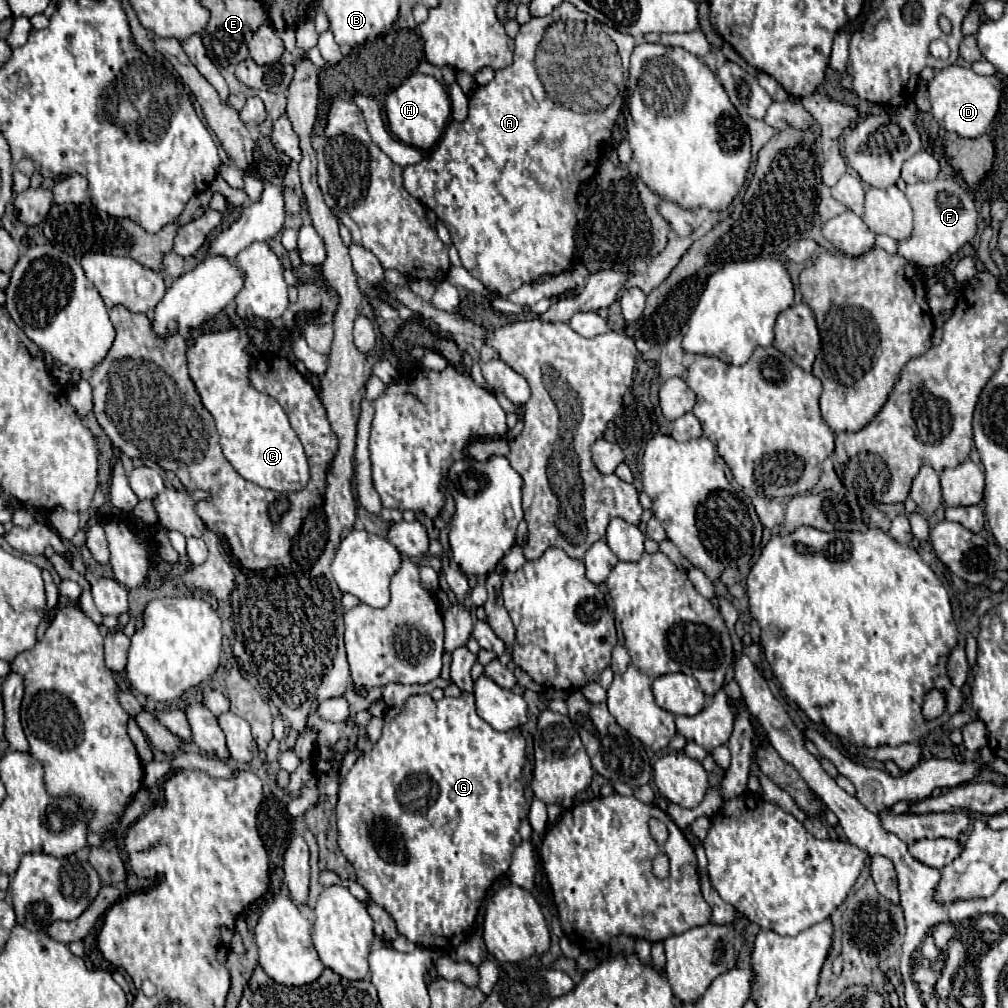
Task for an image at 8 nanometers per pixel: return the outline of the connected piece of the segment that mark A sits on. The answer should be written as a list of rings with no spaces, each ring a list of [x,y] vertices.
[[[563,1],[560,6],[555,8],[555,12],[552,16],[544,16],[544,18],[532,18],[528,24],[524,24],[518,32],[518,36],[514,38],[514,64],[504,68],[504,70],[498,70],[496,72],[496,78],[486,84],[486,86],[476,86],[470,94],[470,112],[468,112],[468,118],[464,122],[450,122],[444,136],[440,138],[436,150],[430,154],[430,158],[418,162],[418,164],[412,164],[412,166],[406,166],[404,168],[404,188],[414,196],[418,198],[422,204],[426,204],[428,208],[432,208],[438,218],[444,222],[444,226],[448,228],[450,236],[452,236],[452,242],[460,254],[460,260],[462,260],[462,266],[472,274],[476,276],[478,280],[482,280],[488,288],[492,290],[498,290],[500,294],[508,294],[516,288],[520,288],[522,284],[528,284],[528,282],[536,282],[540,276],[544,274],[560,274],[560,272],[566,272],[572,268],[574,264],[574,228],[576,228],[576,210],[578,210],[578,188],[580,188],[580,182],[594,176],[594,172],[598,170],[598,144],[608,140],[612,136],[612,126],[616,122],[619,114],[622,111],[624,99],[620,96],[614,100],[612,106],[608,106],[606,110],[602,112],[590,112],[590,116],[586,114],[576,114],[576,112],[570,112],[558,104],[554,104],[548,96],[546,96],[546,90],[542,86],[542,82],[538,80],[538,74],[536,74],[536,68],[534,68],[534,52],[536,52],[536,46],[540,44],[542,36],[544,36],[544,30],[548,28],[548,24],[552,24],[554,21],[562,21],[569,19],[575,19],[577,17],[580,21],[594,21],[587,13],[578,10],[572,3]]]

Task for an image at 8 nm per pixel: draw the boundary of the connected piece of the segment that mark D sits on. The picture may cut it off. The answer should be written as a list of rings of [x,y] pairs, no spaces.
[[[956,64],[942,68],[928,84],[928,96],[936,122],[962,138],[978,138],[989,131],[998,112],[1001,95],[1002,84],[998,76],[980,76],[974,70]]]

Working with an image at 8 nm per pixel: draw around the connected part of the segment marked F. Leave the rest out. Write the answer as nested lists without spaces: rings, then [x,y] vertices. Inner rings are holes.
[[[936,178],[932,182],[918,182],[918,184],[908,184],[906,186],[906,198],[914,210],[914,228],[910,238],[900,240],[898,242],[898,254],[902,258],[906,258],[910,264],[916,266],[938,266],[944,260],[950,258],[950,254],[954,254],[958,248],[962,248],[966,242],[970,242],[976,234],[976,208],[974,208],[974,200],[970,196],[970,192],[952,178]]]

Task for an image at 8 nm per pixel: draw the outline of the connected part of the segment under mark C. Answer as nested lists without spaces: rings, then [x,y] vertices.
[[[238,328],[198,336],[194,346],[188,350],[190,378],[202,396],[202,404],[216,420],[224,456],[236,472],[268,490],[302,490],[310,480],[308,458],[282,406],[248,382],[248,368],[252,360],[246,354],[248,340],[248,334]]]

